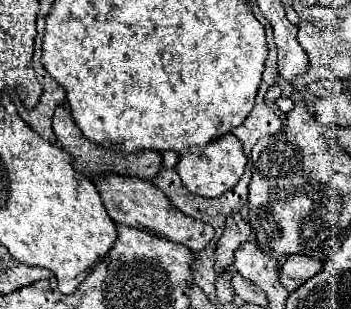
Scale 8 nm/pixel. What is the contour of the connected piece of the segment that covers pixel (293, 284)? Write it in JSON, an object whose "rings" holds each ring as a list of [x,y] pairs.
{"rings":[[[293,255],[287,257],[281,263],[281,273],[279,273],[279,281],[287,291],[295,291],[299,285],[303,285],[307,279],[311,279],[315,275],[315,259],[311,257],[303,257],[303,255]]]}

